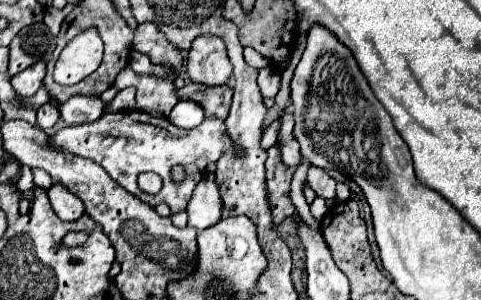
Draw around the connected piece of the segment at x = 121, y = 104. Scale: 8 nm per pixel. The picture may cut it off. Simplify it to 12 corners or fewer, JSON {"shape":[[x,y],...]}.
{"shape":[[121,89],[109,105],[113,113],[135,109],[135,89]]}

